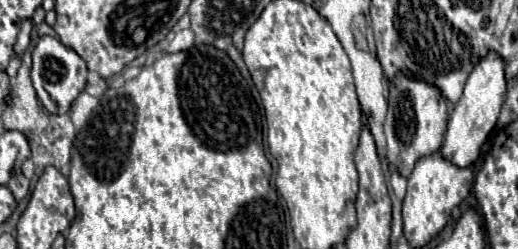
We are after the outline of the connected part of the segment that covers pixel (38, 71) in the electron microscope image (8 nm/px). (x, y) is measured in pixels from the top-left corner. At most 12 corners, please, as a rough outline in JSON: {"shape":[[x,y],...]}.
{"shape":[[57,37],[33,49],[31,81],[51,113],[67,113],[87,65]]}

